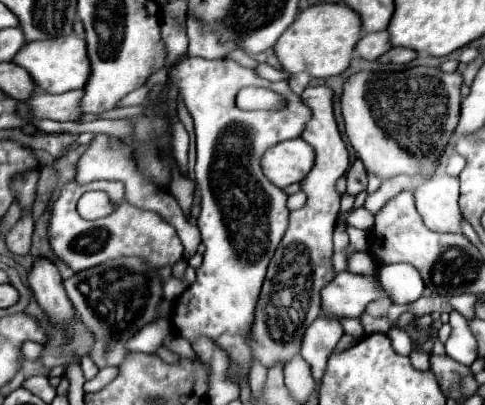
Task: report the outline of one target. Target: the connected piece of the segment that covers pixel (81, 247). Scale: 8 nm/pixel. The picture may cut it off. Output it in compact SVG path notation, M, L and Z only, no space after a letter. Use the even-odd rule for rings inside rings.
M69 181L63 185L59 199L51 207L51 219L47 227L47 241L53 249L53 253L67 263L73 271L83 271L89 267L95 267L107 259L125 257L125 255L137 255L147 259L147 263L153 267L165 267L173 265L183 257L183 243L167 221L163 221L153 211L143 211L131 203L125 201L125 185L119 181L93 181L87 185L79 185L75 181ZM85 191L105 191L115 205L113 213L87 221L77 213L77 201Z

